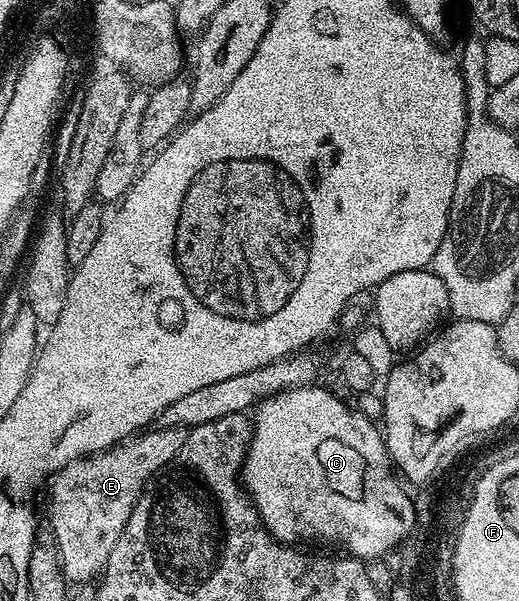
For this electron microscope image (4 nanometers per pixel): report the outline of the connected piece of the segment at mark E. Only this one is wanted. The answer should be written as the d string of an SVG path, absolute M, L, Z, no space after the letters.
M159 426L107 451L85 455L53 476L50 525L54 529L53 542L58 558L62 560L62 575L67 584L89 584L106 570L108 557L112 557L112 549L116 541L120 541L120 533L124 533L124 525L128 525L128 517L132 517L138 498L150 480L174 460L176 453L180 453L185 440L185 430Z

